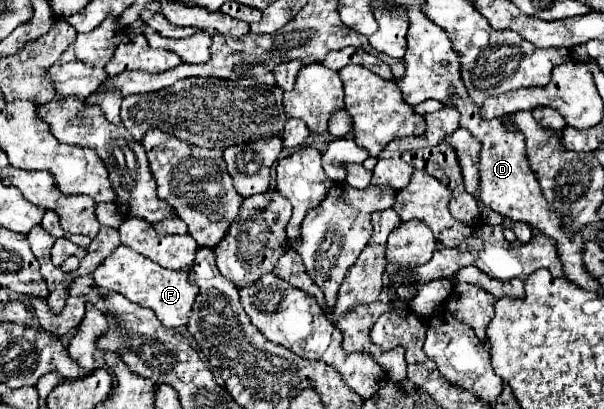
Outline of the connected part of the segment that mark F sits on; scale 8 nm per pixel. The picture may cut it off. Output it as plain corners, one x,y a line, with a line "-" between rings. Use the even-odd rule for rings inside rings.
118,246
96,270
94,280
100,288
118,292
126,296
130,302
140,304
144,308
150,308
156,312
158,320
168,328
180,328
188,324
190,310
194,304
194,298
198,294
198,286
188,282
190,270
166,270
158,266
156,262
150,262
148,258
142,258
142,254
134,254
128,246

